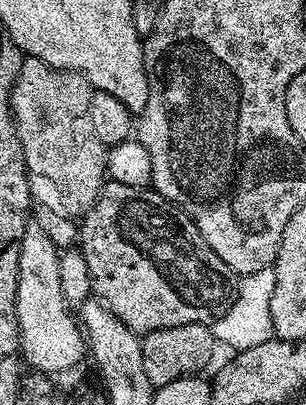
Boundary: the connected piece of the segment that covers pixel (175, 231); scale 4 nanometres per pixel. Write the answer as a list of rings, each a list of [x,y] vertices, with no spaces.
[[[111,179],[105,180],[104,186],[100,189],[98,199],[92,205],[92,209],[84,214],[82,218],[82,224],[78,229],[78,248],[84,254],[86,267],[90,267],[93,294],[107,305],[108,310],[115,317],[122,319],[122,323],[126,323],[126,327],[130,327],[138,334],[143,335],[166,327],[208,325],[215,321],[217,317],[221,317],[233,304],[234,292],[232,293],[232,285],[228,282],[229,270],[226,267],[226,263],[222,259],[218,259],[218,255],[210,247],[210,243],[206,243],[206,239],[202,239],[198,227],[190,220],[187,213],[178,208],[174,202],[166,200],[165,197],[151,187],[135,189],[134,187],[126,187],[122,183]]]

